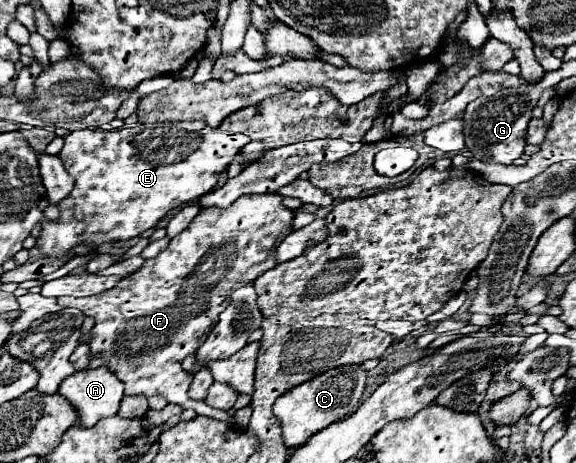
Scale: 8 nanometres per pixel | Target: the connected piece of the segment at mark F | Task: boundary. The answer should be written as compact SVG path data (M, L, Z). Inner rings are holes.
M279 193L243 195L227 209L203 209L185 231L169 241L165 251L161 251L153 259L147 259L139 271L123 277L113 289L89 297L59 297L57 303L61 307L77 307L87 317L95 319L95 327L91 329L89 339L89 367L107 367L119 381L123 381L125 395L161 395L169 403L181 405L183 409L193 409L198 415L234 425L234 417L229 416L226 411L212 408L205 401L189 399L187 392L193 375L185 371L181 364L187 355L193 355L205 343L203 337L207 339L207 335L217 325L217 317L227 307L233 287L237 289L243 283L251 283L253 279L275 267L275 247L293 231L291 221L293 211L281 203Z

